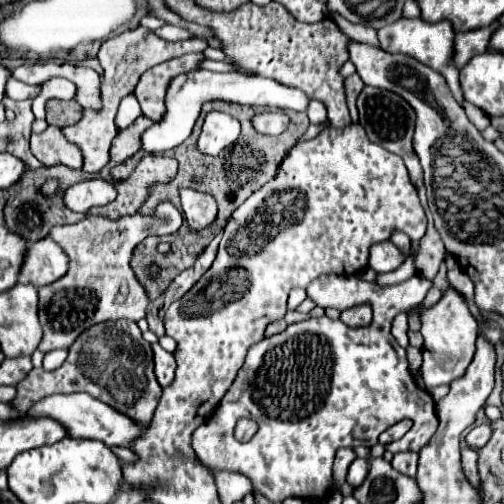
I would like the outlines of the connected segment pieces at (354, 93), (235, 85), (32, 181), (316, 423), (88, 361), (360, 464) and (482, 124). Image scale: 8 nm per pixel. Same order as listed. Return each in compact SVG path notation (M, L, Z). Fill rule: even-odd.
M353 74L345 80L345 92L347 92L347 104L349 106L355 106L355 100L359 96L361 88L363 88L363 80L361 80L359 74Z
M191 70L189 74L179 74L169 82L167 94L165 94L165 118L161 122L155 122L145 136L141 136L141 150L149 154L159 154L165 150L171 150L179 144L183 144L191 130L193 122L197 120L201 106L209 100L227 100L247 106L265 106L265 108L287 108L287 110L305 110L309 104L309 98L295 88L281 86L279 82L263 76L245 76L245 74L233 74L233 72L211 72L211 70Z
M41 166L37 170L27 170L23 174L23 178L19 182L15 182L7 192L9 192L9 200L5 204L5 224L11 232L19 234L23 240L27 242L35 242L37 238L45 238L49 234L49 230L55 226L55 224L69 224L69 222L77 222L77 216L79 214L73 214L71 210L65 208L61 196L57 196L55 200L49 200L49 198L43 198L39 194L39 186L43 180L47 178L59 178L59 180L67 180L67 186L71 184L77 184L77 182L83 182L87 178L91 178L91 174L85 174L83 170L73 170L69 166Z
M323 274L321 278L315 278L305 290L317 306L347 310L357 306L357 301L358 305L369 303L372 305L373 322L369 326L351 328L341 320L327 318L327 332L323 332L319 320L309 318L297 324L289 324L285 332L253 344L241 368L241 382L229 388L213 418L201 424L192 434L192 448L201 462L216 470L243 472L251 478L255 490L259 490L271 502L283 502L287 496L321 502L333 494L333 460L337 448L375 446L377 436L403 418L413 420L413 444L421 442L421 446L425 446L439 426L435 400L425 388L417 384L415 376L411 374L407 352L397 346L397 342L393 342L391 322L397 314L409 312L413 306L417 306L431 286L433 284L429 280L419 276L393 286L365 282L356 275ZM243 416L253 418L259 424L257 434L245 444L233 438L235 422Z
M113 320L87 328L69 348L69 356L61 368L53 372L33 368L27 374L27 378L17 384L17 396L11 404L25 414L37 400L59 392L87 392L115 410L121 410L121 414L129 414L139 426L149 424L161 396L161 386L153 374L151 346L141 338L137 324L129 320Z
M355 458L355 462L349 466L349 472L347 472L347 482L353 484L353 486L361 486L361 482L365 480L369 472L369 464L367 460L363 458Z
M465 102L462 107L470 122L473 123L478 130L483 131L490 125L489 117L475 105Z

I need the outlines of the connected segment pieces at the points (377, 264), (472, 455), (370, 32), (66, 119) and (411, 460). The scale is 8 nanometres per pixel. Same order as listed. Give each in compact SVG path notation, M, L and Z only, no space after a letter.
M377 242L369 250L369 266L379 274L391 272L391 270L399 268L399 264L403 264L407 260L407 256L409 254L405 254L393 242Z
M471 448L461 450L461 466L465 470L465 478L469 478L471 486L479 486L479 474L477 474L477 452Z
M338 14L333 15L333 20L337 22L337 25L351 38L357 42L370 44L380 47L380 43L377 37L377 31L370 26L363 26L363 24L353 24Z
M49 100L47 102L47 124L53 124L53 126L73 126L81 120L81 114L83 114L83 108L69 100L69 102L61 102L61 100Z
M397 452L391 460L393 468L405 476L415 476L417 474L417 452Z

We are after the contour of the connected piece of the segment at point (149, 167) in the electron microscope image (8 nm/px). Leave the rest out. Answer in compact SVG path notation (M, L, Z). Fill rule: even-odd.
M143 158L133 174L117 186L117 198L91 214L101 214L107 218L123 218L125 214L135 214L147 198L147 188L153 182L171 182L177 174L175 158Z

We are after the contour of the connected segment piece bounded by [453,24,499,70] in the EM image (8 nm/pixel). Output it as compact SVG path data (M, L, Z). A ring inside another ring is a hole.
M491 24L487 28L457 34L455 36L455 50L453 50L453 64L461 70L461 66L465 66L465 62L469 62L473 56L483 54L487 50L489 38L497 26L499 24Z

